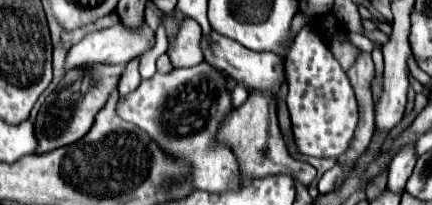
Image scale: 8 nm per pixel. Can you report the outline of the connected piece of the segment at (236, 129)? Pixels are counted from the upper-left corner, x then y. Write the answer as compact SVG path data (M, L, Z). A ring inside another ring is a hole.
M252 89L250 97L246 99L244 105L240 105L238 109L234 109L228 119L222 123L220 131L218 131L218 139L222 139L224 143L228 143L238 159L240 165L244 169L246 175L256 175L256 177L268 177L268 175L290 175L296 181L300 181L302 185L310 185L316 179L316 169L312 165L308 165L306 161L296 161L290 157L284 137L278 129L278 119L276 119L276 99L272 91L258 91Z

